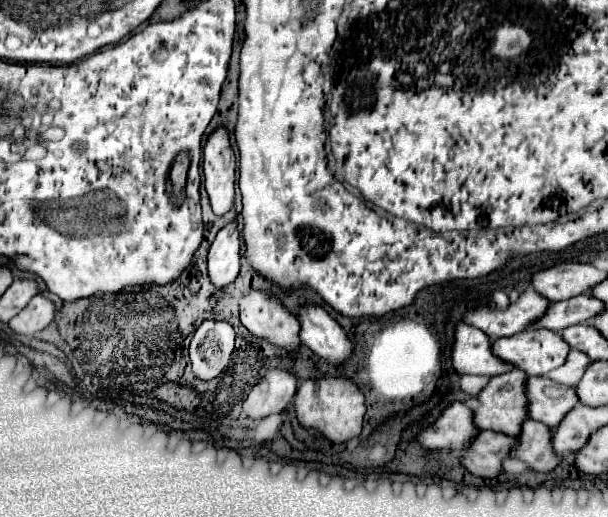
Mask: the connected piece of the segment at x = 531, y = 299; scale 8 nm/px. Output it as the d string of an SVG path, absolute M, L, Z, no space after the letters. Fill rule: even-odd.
M527 288L515 302L509 304L507 310L481 306L467 312L465 322L477 326L491 338L503 338L533 326L539 318L543 318L543 312L547 312L549 306L551 300L541 298L535 288Z

